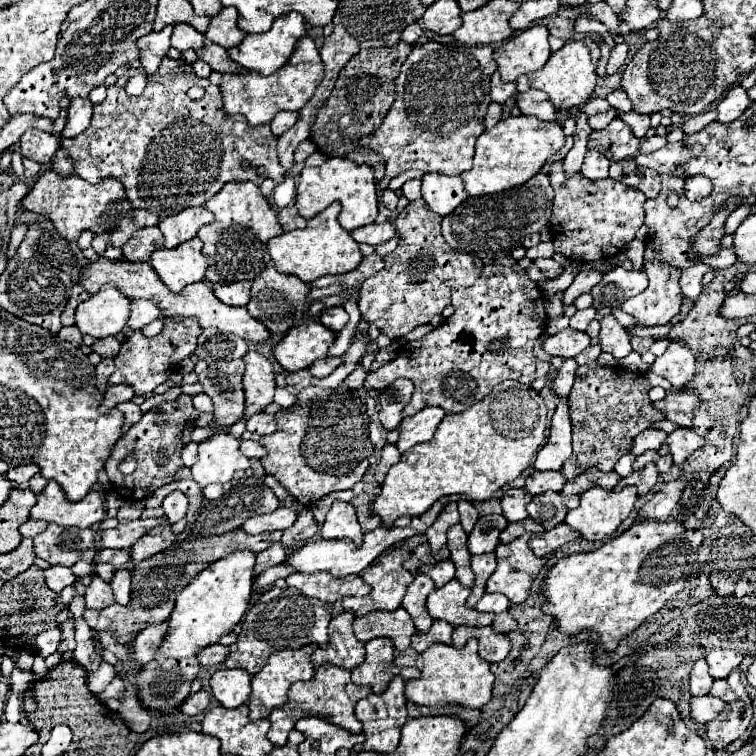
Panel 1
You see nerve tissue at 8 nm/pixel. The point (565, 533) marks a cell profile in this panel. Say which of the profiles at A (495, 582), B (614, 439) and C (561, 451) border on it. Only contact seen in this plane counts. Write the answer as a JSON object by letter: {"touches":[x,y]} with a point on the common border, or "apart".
{"A":{"touches":[532,550]},"B":"apart","C":"apart"}

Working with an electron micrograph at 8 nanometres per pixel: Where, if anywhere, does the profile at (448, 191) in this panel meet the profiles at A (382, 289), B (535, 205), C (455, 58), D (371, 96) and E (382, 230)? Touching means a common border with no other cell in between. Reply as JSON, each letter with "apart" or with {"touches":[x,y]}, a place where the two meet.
{"A":{"touches":[431,209]},"B":{"touches":[456,206]},"C":{"touches":[441,173]},"D":"apart","E":"apart"}

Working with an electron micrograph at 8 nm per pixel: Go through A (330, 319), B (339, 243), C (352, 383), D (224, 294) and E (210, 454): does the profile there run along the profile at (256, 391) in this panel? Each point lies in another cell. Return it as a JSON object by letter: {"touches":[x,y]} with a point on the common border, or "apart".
{"A":"apart","B":"apart","C":"apart","D":"apart","E":{"touches":[233,435]}}

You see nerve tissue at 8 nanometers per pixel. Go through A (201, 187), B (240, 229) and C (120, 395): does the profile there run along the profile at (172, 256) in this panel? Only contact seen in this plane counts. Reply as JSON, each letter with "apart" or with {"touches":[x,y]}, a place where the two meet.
{"A":"apart","B":{"touches":[203,256]},"C":"apart"}

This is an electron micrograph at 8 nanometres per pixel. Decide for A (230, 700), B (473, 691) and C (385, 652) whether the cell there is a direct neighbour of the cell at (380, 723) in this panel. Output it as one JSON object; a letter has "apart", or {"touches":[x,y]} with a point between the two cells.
{"A":"apart","B":{"touches":[404,691]},"C":{"touches":[387,685]}}

